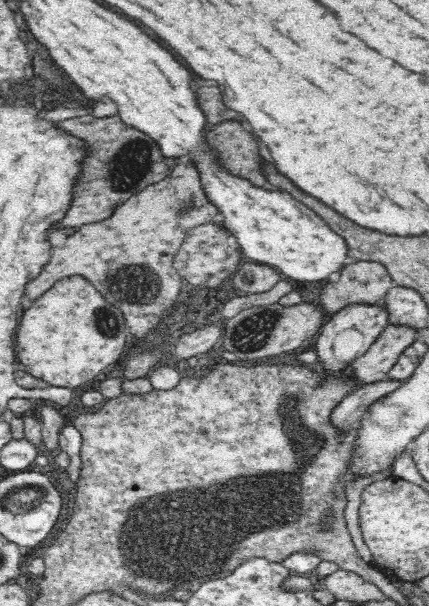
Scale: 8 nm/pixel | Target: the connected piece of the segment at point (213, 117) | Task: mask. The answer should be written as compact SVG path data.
M207 85L197 87L195 97L197 97L197 105L199 105L201 114L205 116L205 127L203 127L205 135L224 122L237 121L237 123L243 123L243 117L239 113L227 109L221 103L221 95L219 95L217 87L207 87Z

